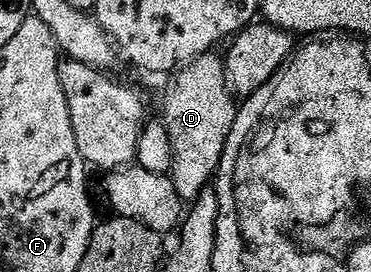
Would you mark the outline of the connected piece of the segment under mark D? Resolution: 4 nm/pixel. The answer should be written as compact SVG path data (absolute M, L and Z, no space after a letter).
M215 53L202 55L192 63L183 64L170 79L171 84L163 95L161 116L171 142L169 174L179 198L194 201L214 180L221 165L229 133L235 124L237 99L227 86L227 64L220 56L218 59Z

